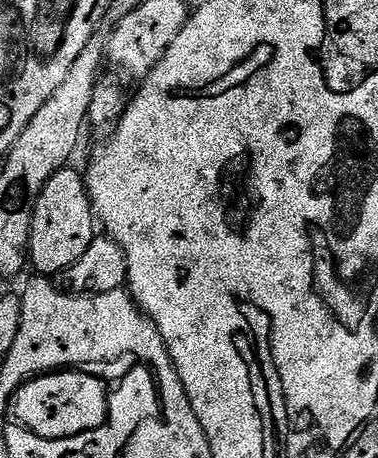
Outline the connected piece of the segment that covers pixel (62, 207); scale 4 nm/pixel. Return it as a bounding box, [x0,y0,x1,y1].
[29,165,97,277]

